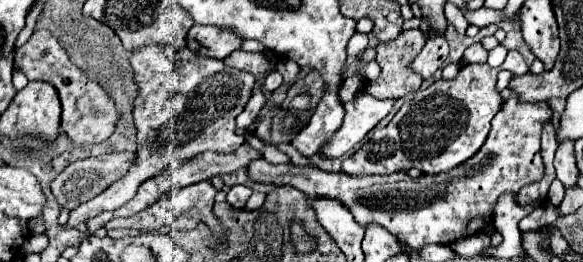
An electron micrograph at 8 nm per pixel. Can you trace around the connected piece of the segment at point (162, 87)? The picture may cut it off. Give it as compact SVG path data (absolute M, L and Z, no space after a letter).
M148 44L134 50L130 66L134 74L132 80L138 86L132 112L138 130L134 166L102 194L74 208L70 212L70 228L104 210L116 210L124 206L134 198L144 180L162 174L170 166L180 166L182 162L206 150L234 152L238 146L242 146L242 138L236 134L236 116L244 110L252 96L252 74L230 68L222 60L198 56L198 52L190 48L172 48L164 44Z

